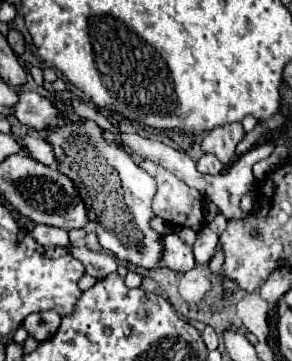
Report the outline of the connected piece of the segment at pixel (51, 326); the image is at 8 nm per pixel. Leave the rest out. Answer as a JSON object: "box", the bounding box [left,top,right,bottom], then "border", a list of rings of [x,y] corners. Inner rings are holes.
{"box":[23,311,61,341],"border":[[[43,311],[43,313],[33,313],[23,321],[23,327],[33,335],[37,341],[47,341],[51,339],[61,323],[61,315],[57,311]]]}

